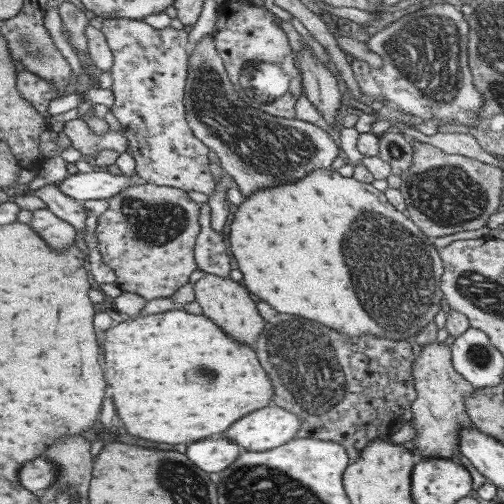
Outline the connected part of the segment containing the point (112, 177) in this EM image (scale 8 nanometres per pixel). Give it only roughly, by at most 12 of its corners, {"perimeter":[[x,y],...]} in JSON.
{"perimeter":[[107,170],[72,174],[63,193],[78,201],[106,200],[143,184],[138,174]]}

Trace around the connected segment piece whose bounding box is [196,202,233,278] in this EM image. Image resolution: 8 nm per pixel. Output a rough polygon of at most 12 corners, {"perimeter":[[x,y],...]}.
{"perimeter":[[202,205],[196,261],[205,273],[231,276],[233,264],[221,233]]}

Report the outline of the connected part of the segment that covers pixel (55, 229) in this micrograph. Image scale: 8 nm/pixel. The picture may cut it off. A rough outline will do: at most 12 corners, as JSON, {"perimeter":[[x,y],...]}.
{"perimeter":[[47,207],[30,224],[51,248],[65,252],[77,240],[75,226]]}

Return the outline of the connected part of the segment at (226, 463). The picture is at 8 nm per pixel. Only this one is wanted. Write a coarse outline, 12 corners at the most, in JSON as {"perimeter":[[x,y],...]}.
{"perimeter":[[227,438],[189,446],[187,456],[205,472],[221,474],[241,454]]}

